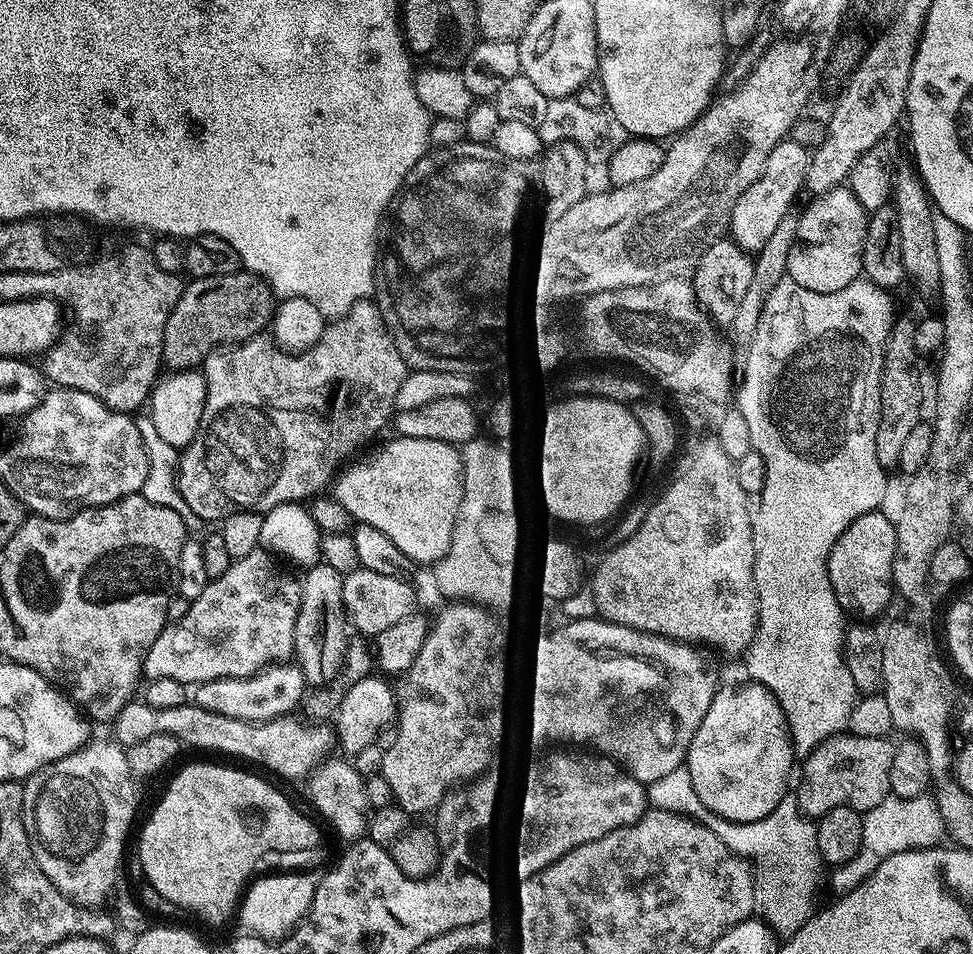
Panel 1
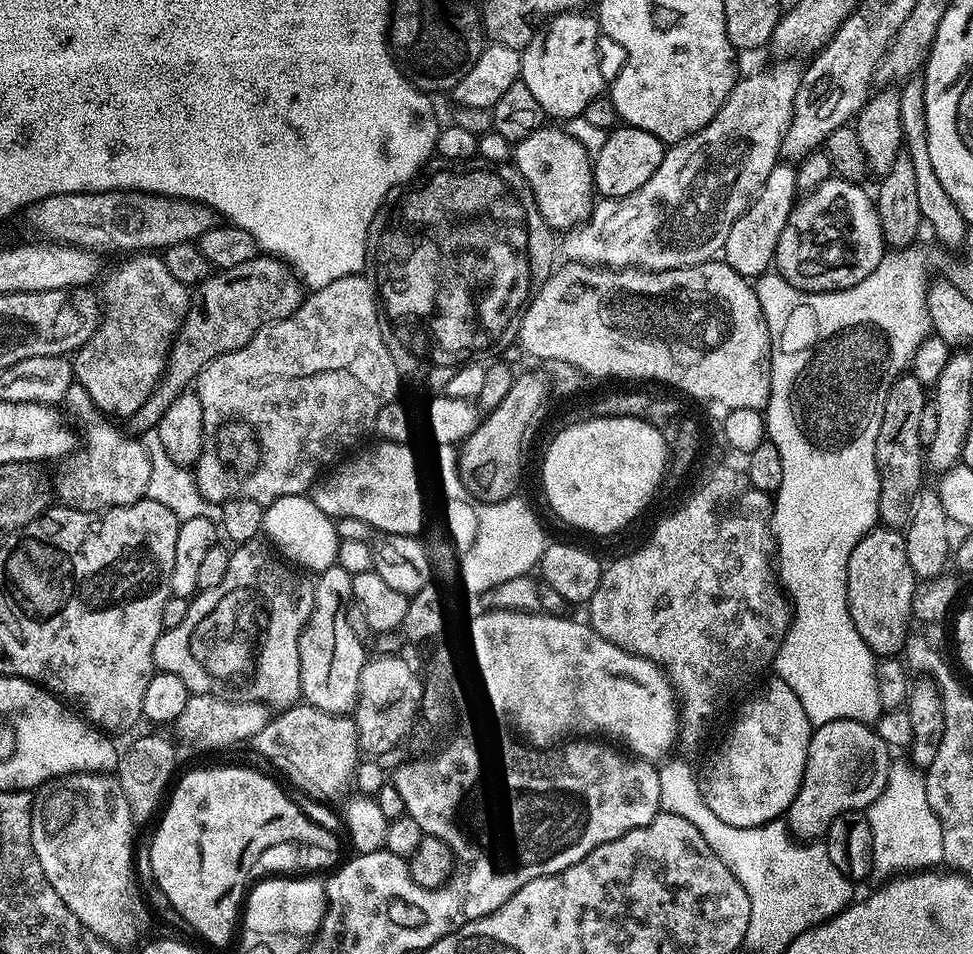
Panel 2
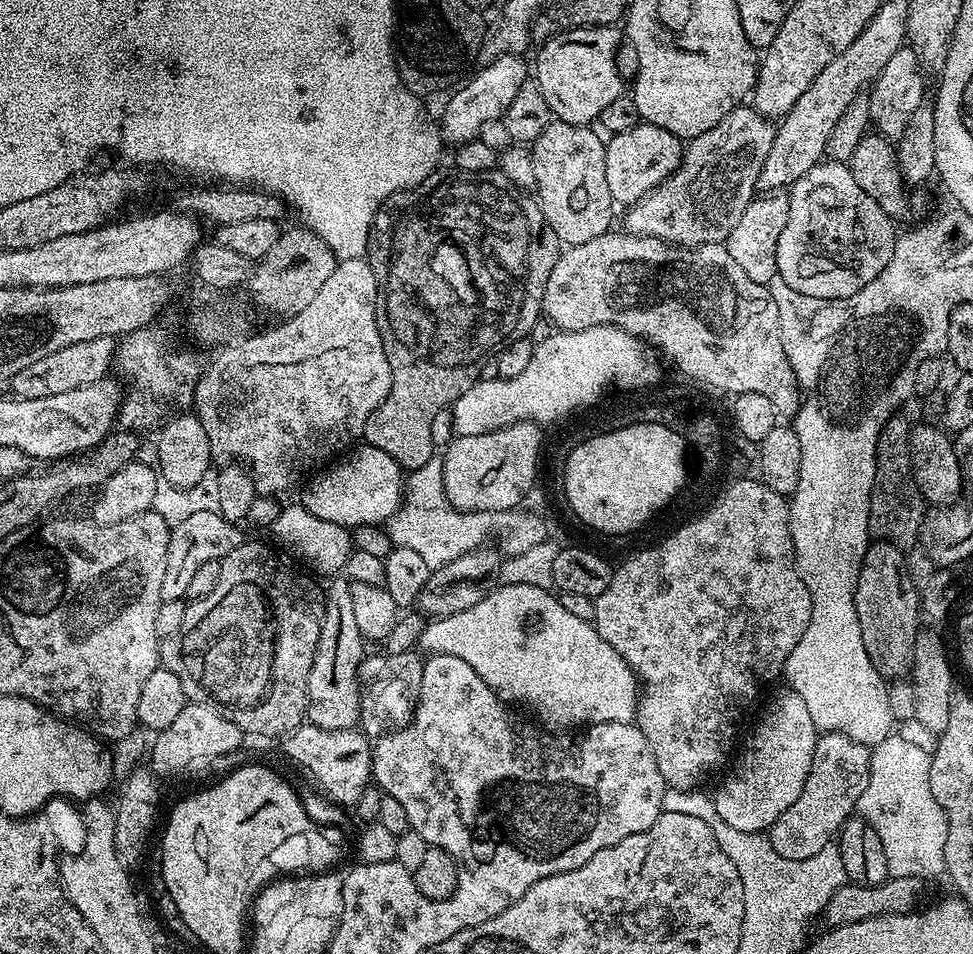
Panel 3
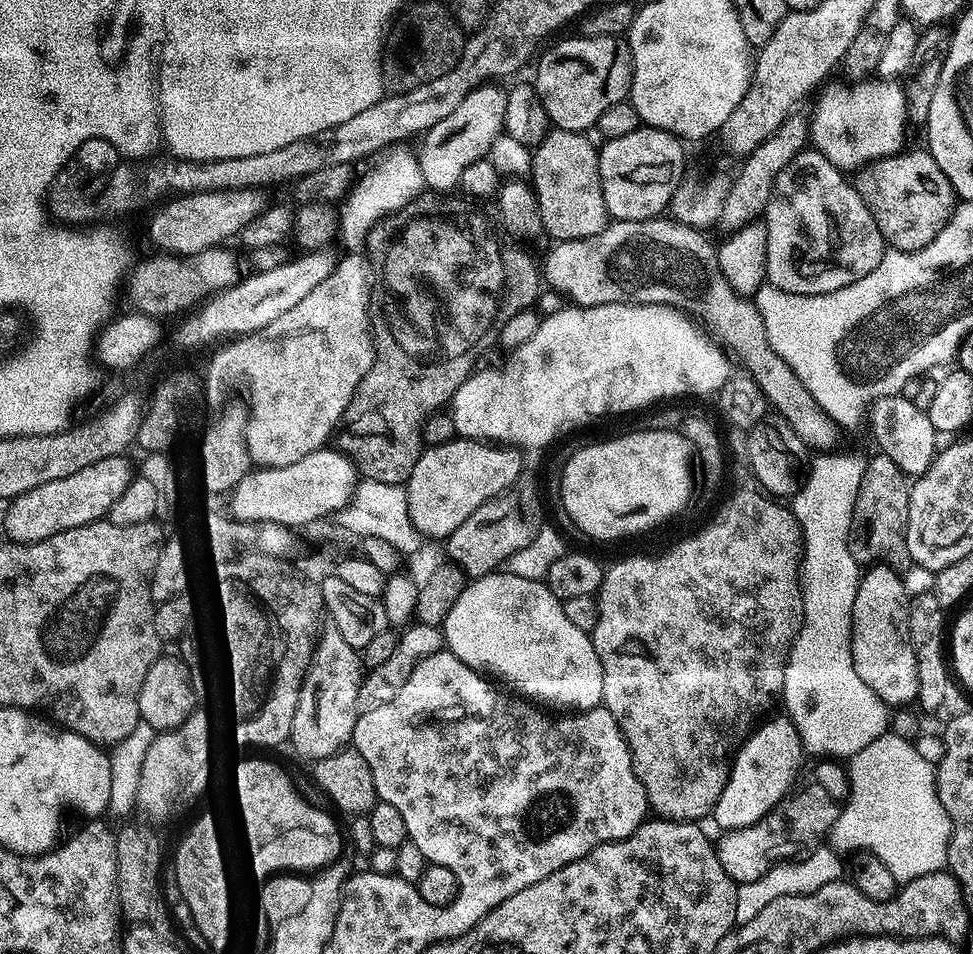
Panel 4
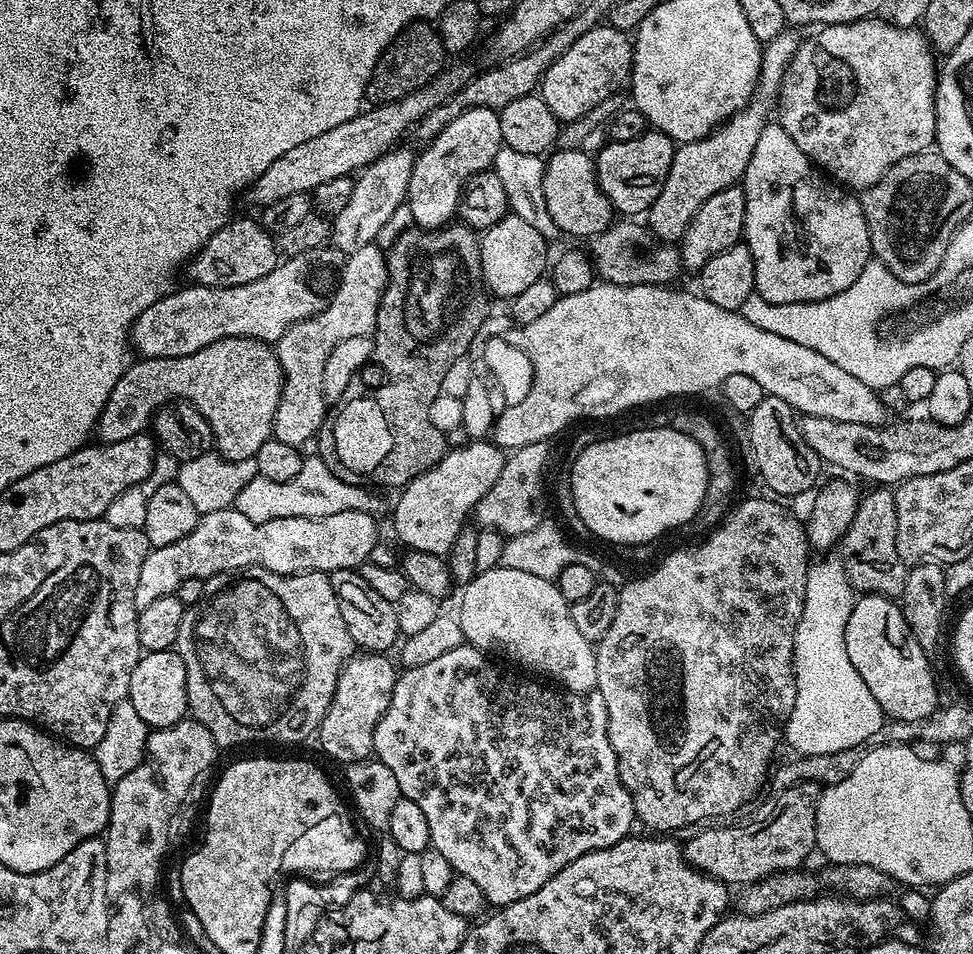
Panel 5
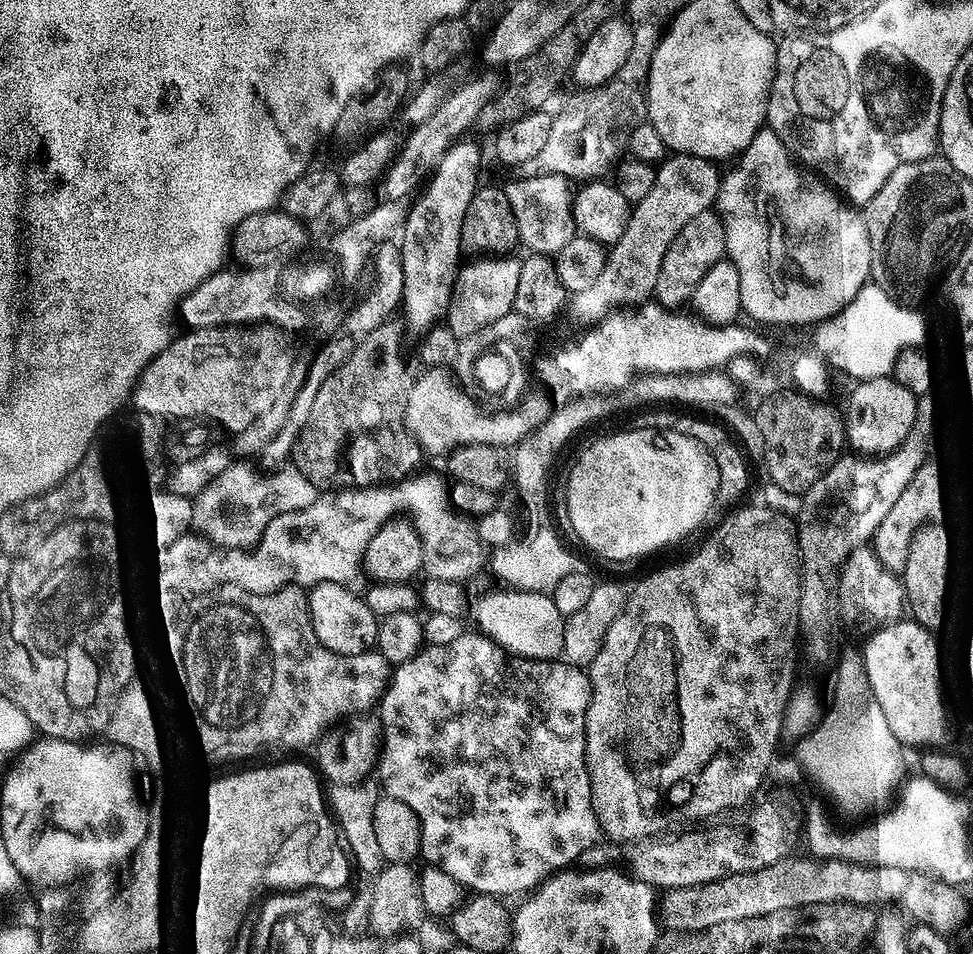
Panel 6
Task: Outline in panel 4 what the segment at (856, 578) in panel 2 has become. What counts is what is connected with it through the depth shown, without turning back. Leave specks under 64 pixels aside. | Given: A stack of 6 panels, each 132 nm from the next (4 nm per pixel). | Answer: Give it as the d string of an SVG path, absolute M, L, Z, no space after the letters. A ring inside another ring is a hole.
M873 564L861 575L858 594L854 598L852 611L852 665L858 670L858 678L878 694L878 698L889 706L908 706L919 694L918 662L915 661L914 646L907 629L910 593L904 589L901 573L884 564Z

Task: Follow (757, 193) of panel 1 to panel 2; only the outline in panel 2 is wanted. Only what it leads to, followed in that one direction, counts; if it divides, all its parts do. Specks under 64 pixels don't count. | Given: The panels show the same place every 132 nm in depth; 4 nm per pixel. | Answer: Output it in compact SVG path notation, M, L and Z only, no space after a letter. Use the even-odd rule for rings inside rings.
M788 162L776 163L774 170L770 170L770 178L766 178L764 189L752 199L752 205L740 215L738 222L730 226L730 235L724 243L722 259L739 276L755 278L764 275L773 267L778 238L782 238L782 230L788 225L790 214L798 204L797 169L784 163Z

